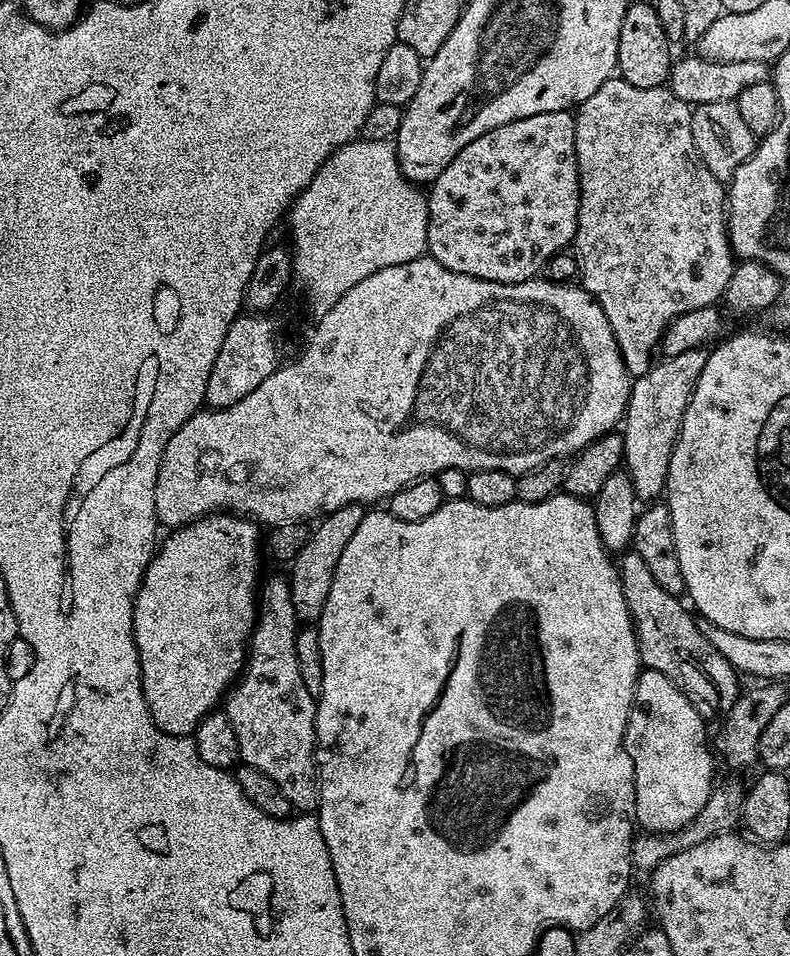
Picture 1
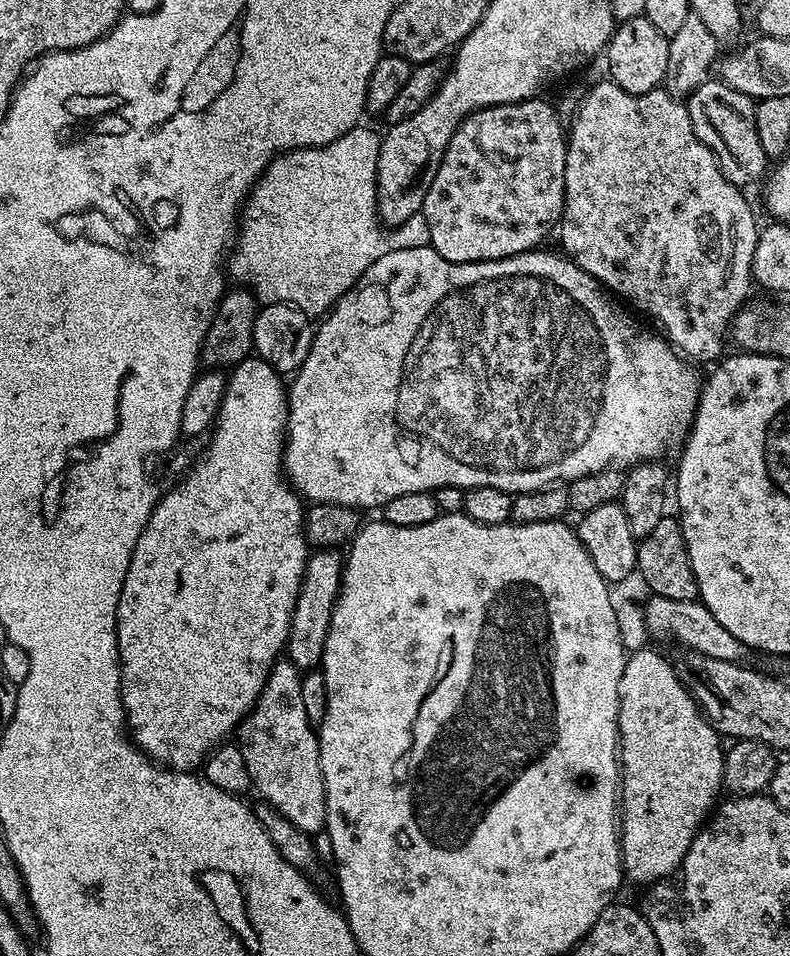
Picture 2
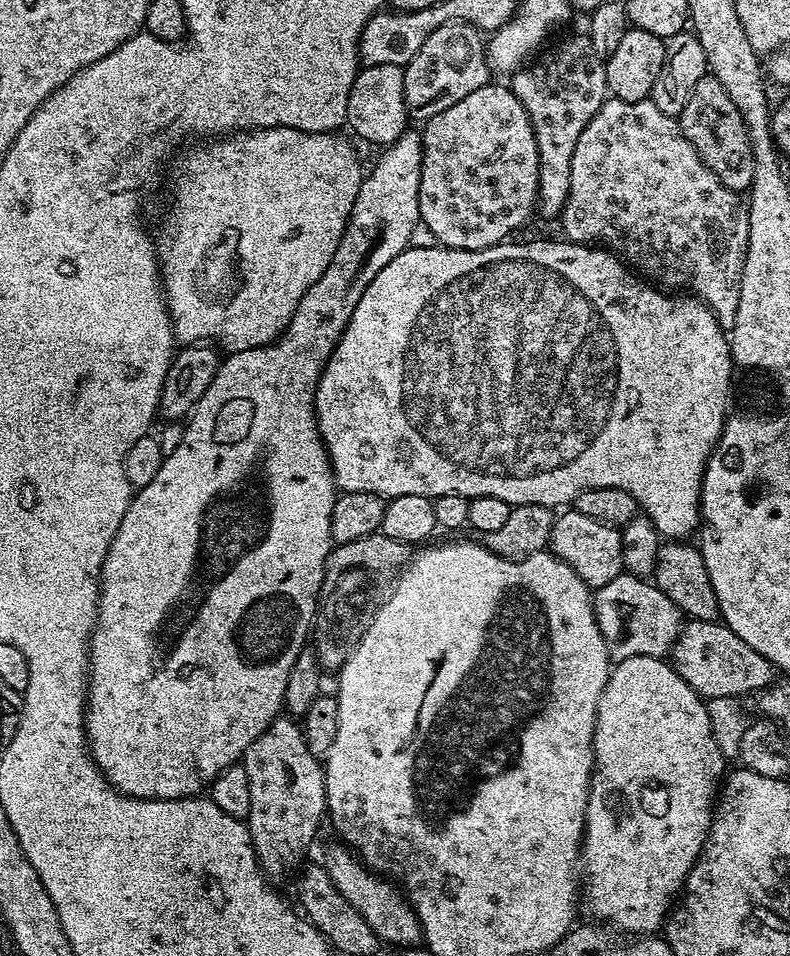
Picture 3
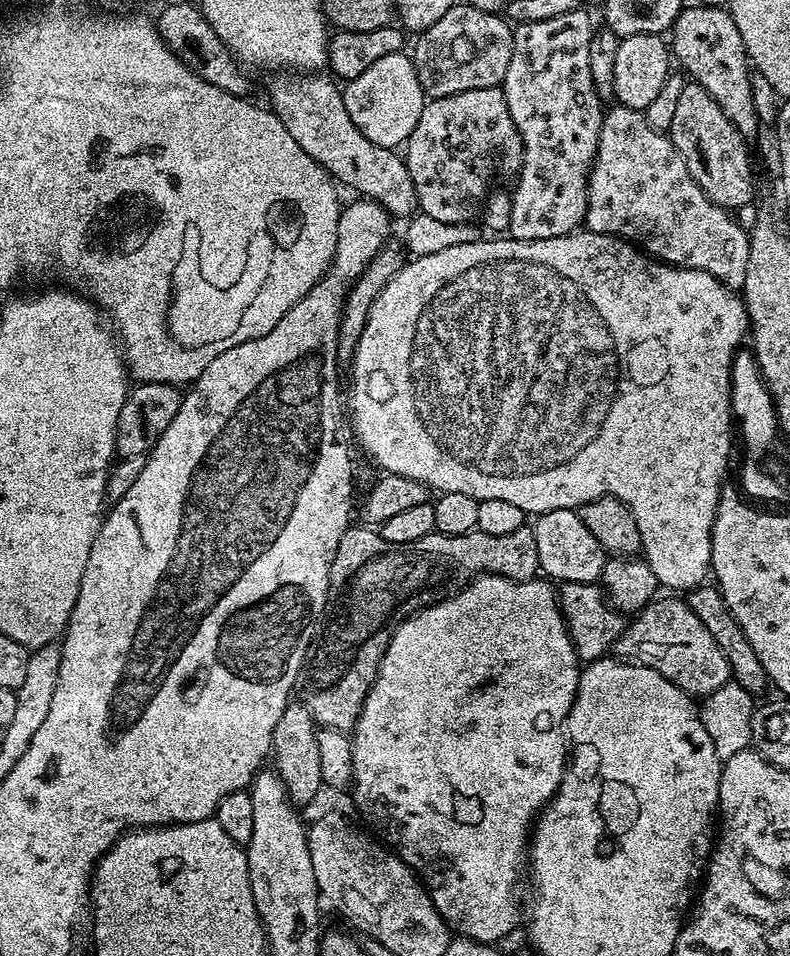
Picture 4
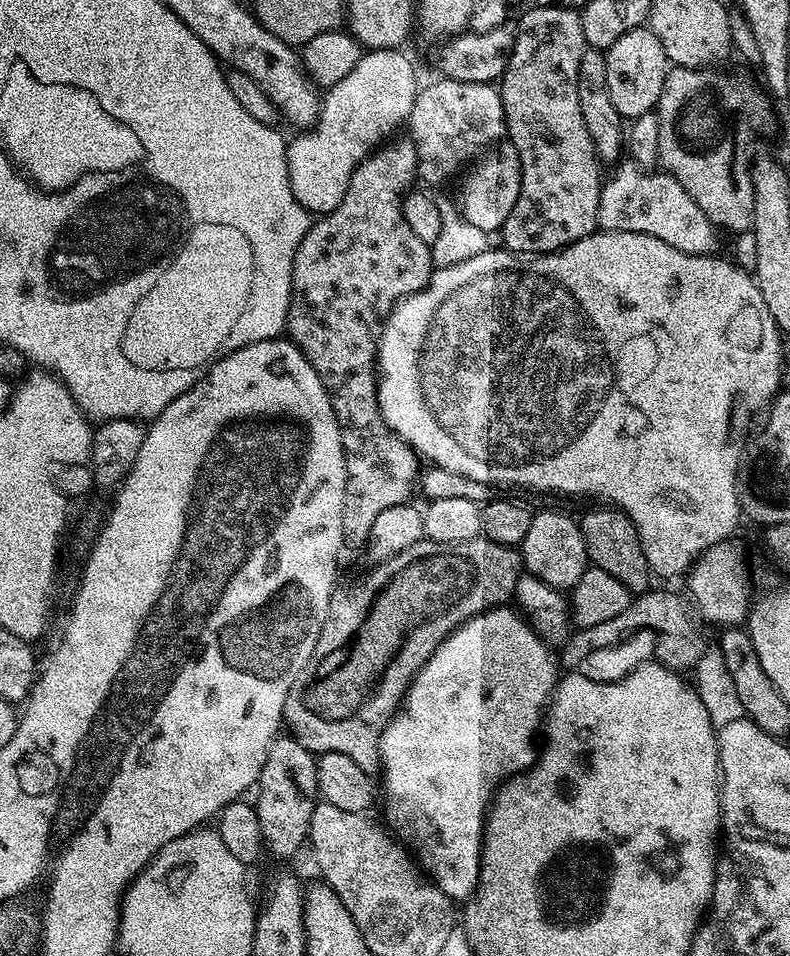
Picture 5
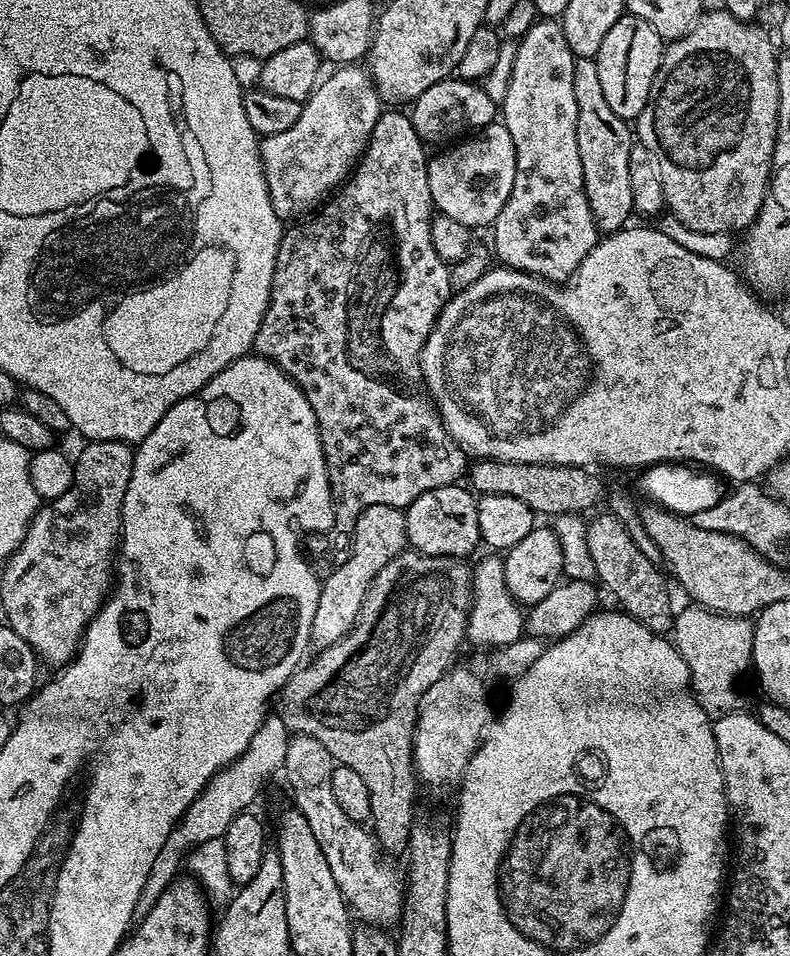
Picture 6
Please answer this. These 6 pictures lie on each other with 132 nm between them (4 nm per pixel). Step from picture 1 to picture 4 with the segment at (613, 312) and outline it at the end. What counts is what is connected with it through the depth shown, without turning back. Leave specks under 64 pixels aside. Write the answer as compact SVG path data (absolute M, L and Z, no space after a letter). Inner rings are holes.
M612 106L612 108L609 107L605 111L602 130L598 138L598 150L596 151L596 157L592 163L590 178L588 179L588 209L584 215L583 222L583 227L587 231L605 232L607 236L615 236L621 240L626 240L629 244L635 244L641 252L646 252L649 256L665 264L673 264L675 268L702 270L714 278L718 278L728 288L740 290L743 289L746 282L746 262L750 258L750 246L748 245L749 233L732 216L735 215L729 209L719 208L717 204L710 202L710 198L706 198L706 194L700 189L698 182L694 182L694 178L690 174L690 170L686 166L682 154L673 146L671 136L659 132L652 126L647 118L644 117L641 109Z

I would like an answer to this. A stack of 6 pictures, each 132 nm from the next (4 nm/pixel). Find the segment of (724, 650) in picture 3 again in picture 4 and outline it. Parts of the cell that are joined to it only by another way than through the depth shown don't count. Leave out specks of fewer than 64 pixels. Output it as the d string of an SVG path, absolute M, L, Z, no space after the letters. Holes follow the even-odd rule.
M657 598L647 604L641 612L635 613L627 621L623 634L616 640L614 652L617 652L617 654L615 653L617 657L627 658L637 665L662 674L662 678L674 682L674 686L678 686L683 695L703 698L732 680L730 662L726 662L726 654L722 654L722 646L718 646L718 642L714 642L710 630L706 630L706 626L702 626L702 622L698 622L698 614L694 614L694 610L690 610L683 599L672 599L676 600Z

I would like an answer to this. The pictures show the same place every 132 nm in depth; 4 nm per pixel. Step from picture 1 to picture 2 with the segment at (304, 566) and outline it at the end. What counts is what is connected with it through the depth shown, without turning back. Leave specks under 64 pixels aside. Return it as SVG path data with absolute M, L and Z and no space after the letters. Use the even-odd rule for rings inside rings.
M337 549L316 550L309 555L308 565L302 574L302 586L294 602L294 614L288 631L286 659L296 668L316 670L321 667L332 611L340 594L340 578L343 570L344 556Z

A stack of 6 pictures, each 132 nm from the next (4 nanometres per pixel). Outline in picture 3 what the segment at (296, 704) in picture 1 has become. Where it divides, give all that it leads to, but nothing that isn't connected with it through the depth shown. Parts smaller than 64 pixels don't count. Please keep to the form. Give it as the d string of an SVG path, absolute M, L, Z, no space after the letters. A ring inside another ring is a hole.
M287 714L277 716L250 742L242 763L246 774L250 774L250 814L246 823L256 859L269 877L280 876L305 859L304 851L311 846L320 819L325 819L328 803L324 765L310 754L303 727Z

